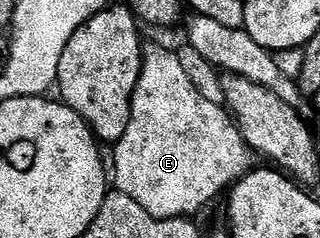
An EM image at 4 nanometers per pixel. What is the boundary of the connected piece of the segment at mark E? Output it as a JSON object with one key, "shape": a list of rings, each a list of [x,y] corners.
{"shape":[[[150,43],[144,49],[144,65],[138,86],[132,92],[130,126],[126,126],[126,134],[122,134],[122,138],[114,145],[114,152],[115,187],[122,194],[134,198],[134,202],[138,202],[138,206],[142,206],[142,210],[146,210],[146,214],[155,220],[195,217],[195,212],[202,211],[220,191],[223,193],[254,168],[254,153],[242,138],[228,109],[202,98],[202,94],[194,90],[194,82],[186,78],[186,70],[182,70],[177,53]]]}

